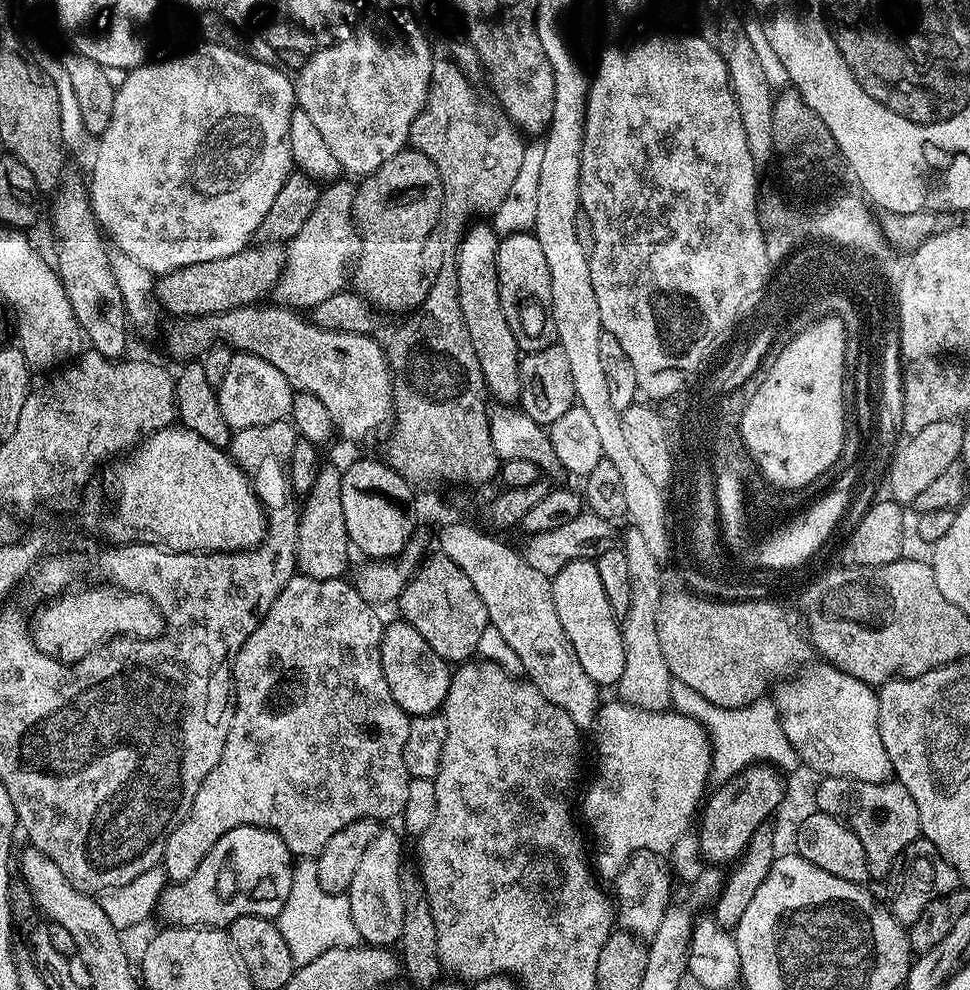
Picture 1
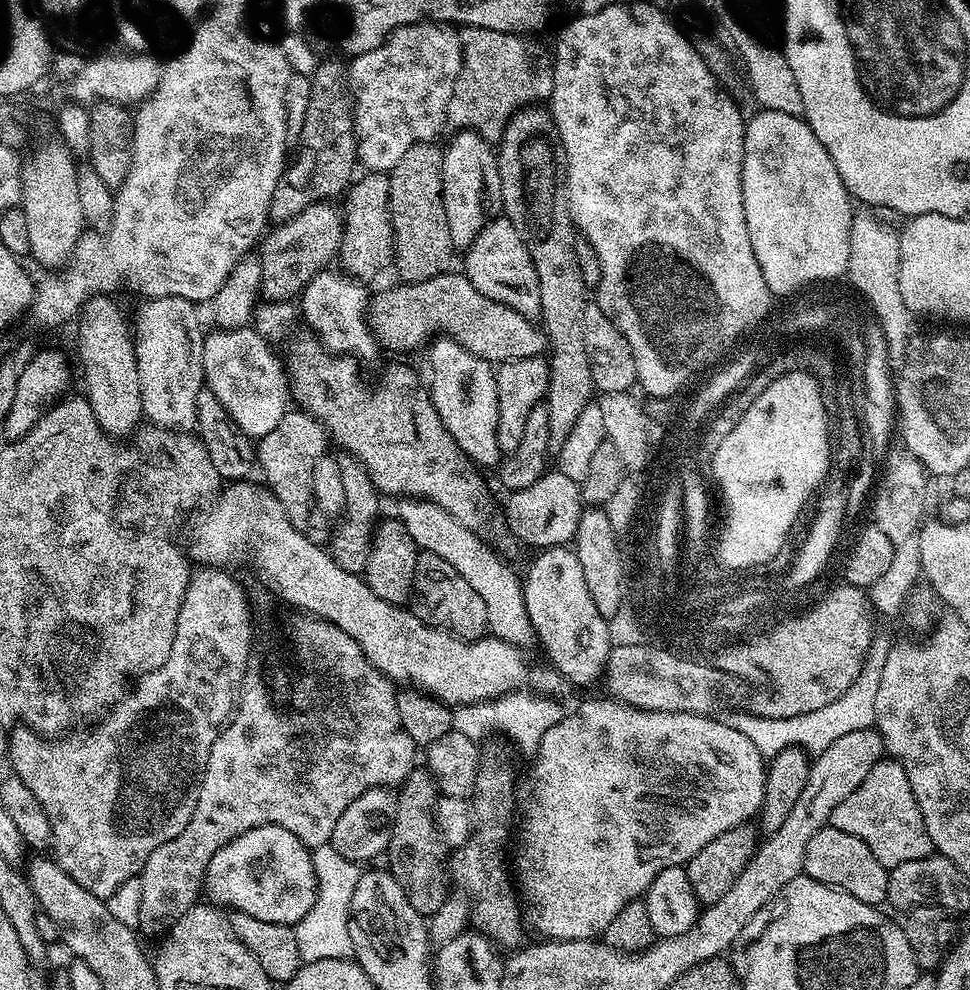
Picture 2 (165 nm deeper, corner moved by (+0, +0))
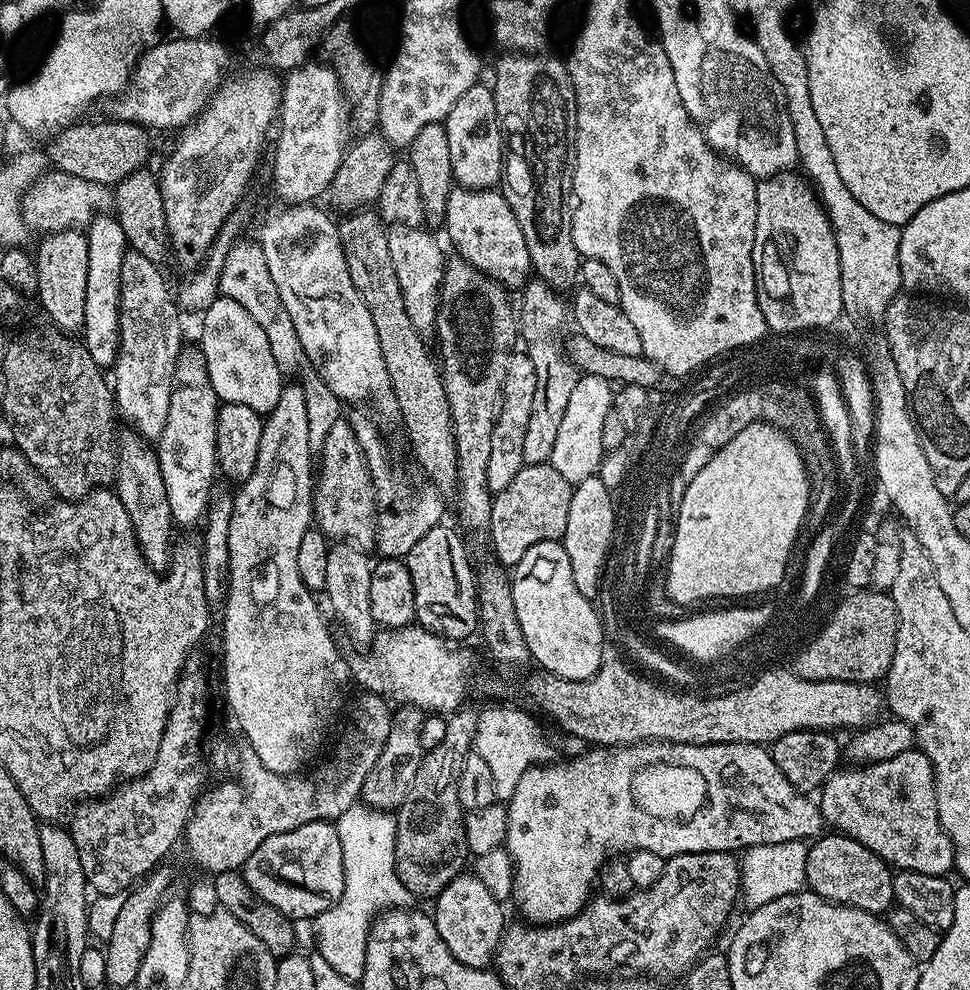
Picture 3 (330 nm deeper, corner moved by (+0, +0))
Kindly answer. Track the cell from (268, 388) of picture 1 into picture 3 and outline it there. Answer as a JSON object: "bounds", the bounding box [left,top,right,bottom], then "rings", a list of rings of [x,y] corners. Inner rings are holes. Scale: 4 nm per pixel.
{"bounds":[198,295,286,414],"rings":[[[219,295],[202,313],[202,319],[198,347],[206,358],[210,386],[214,386],[217,401],[250,406],[250,410],[261,414],[272,412],[274,406],[278,406],[278,398],[286,380],[274,360],[265,331],[250,316],[249,311],[223,295]]]}

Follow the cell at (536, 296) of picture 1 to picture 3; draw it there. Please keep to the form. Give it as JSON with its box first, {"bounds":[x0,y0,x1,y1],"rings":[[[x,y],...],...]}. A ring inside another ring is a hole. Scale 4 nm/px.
{"bounds":[443,187,533,289],"rings":[[[453,187],[446,202],[443,227],[448,228],[448,236],[456,247],[455,255],[491,280],[498,281],[503,288],[523,289],[533,275],[526,238],[522,238],[518,218],[514,218],[514,210],[510,210],[510,202],[503,191],[475,192],[469,188]]]}

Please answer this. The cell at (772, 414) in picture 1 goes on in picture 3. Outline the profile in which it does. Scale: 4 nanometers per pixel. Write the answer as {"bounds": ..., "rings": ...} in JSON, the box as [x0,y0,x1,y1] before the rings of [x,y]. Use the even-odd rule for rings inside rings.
{"bounds":[668,425,804,600],"rings":[[[748,425],[714,453],[678,503],[679,511],[675,514],[678,534],[676,548],[670,554],[668,580],[671,596],[676,596],[676,600],[692,600],[695,596],[714,596],[716,592],[756,592],[756,588],[768,588],[768,584],[780,580],[788,540],[792,540],[796,520],[804,512],[804,472],[800,472],[800,460],[796,460],[792,444],[779,437],[778,430]]]}

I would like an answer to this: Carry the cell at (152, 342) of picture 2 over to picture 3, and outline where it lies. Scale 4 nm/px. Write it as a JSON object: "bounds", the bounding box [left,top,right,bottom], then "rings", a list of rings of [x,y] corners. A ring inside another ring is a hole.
{"bounds":[155,347,218,525],"rings":[[[181,347],[176,363],[176,387],[172,389],[170,398],[170,414],[166,414],[166,426],[155,451],[160,460],[162,482],[166,482],[166,502],[170,502],[170,514],[177,525],[199,525],[208,511],[208,499],[214,487],[212,479],[218,476],[217,411],[218,401],[214,386],[210,386],[206,358],[200,353],[199,347]]]}

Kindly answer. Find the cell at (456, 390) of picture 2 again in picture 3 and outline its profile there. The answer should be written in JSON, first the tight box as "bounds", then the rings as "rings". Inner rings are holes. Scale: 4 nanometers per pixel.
{"bounds":[387,224,446,334],"rings":[[[404,224],[391,225],[387,229],[387,245],[390,246],[390,262],[394,262],[394,274],[398,274],[398,286],[402,286],[402,302],[406,302],[406,314],[410,314],[410,322],[422,334],[428,334],[436,327],[436,315],[440,305],[440,287],[444,281],[446,255],[440,249],[438,241],[434,240],[424,229],[407,227]]]}

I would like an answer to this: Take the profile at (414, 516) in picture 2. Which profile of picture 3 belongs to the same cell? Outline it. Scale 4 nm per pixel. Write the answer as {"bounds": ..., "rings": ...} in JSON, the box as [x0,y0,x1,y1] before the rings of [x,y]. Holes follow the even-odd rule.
{"bounds":[258,203,398,417],"rings":[[[309,203],[279,206],[280,208],[269,212],[258,236],[268,270],[278,288],[282,304],[286,306],[286,311],[294,322],[306,361],[324,380],[326,386],[341,402],[349,400],[349,405],[352,406],[360,406],[365,402],[369,405],[376,404],[375,411],[381,417],[395,417],[398,402],[394,398],[390,374],[386,374],[386,361],[382,358],[378,330],[374,330],[374,318],[370,318],[370,310],[366,310],[362,294],[358,294],[358,290],[354,290],[354,282],[350,282],[350,270],[346,266],[346,254],[335,219],[332,220],[316,206]]]}

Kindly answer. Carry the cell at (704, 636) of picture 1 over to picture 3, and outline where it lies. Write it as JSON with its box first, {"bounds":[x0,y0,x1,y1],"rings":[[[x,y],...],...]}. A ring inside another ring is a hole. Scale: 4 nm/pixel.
{"bounds":[794,590,900,685],"rings":[[[858,590],[852,598],[839,601],[837,608],[838,614],[835,614],[834,623],[814,645],[807,648],[804,657],[801,657],[798,665],[794,667],[796,674],[803,680],[837,680],[851,684],[875,685],[883,681],[890,670],[890,662],[894,662],[894,646],[900,621],[891,595],[884,590]]]}

